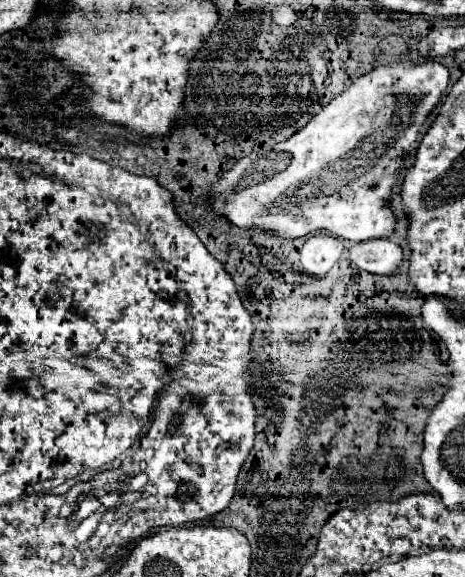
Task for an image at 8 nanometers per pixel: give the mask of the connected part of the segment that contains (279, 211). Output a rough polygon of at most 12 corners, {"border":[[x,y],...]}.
{"border":[[448,67],[358,77],[210,187],[284,239],[390,237]]}

